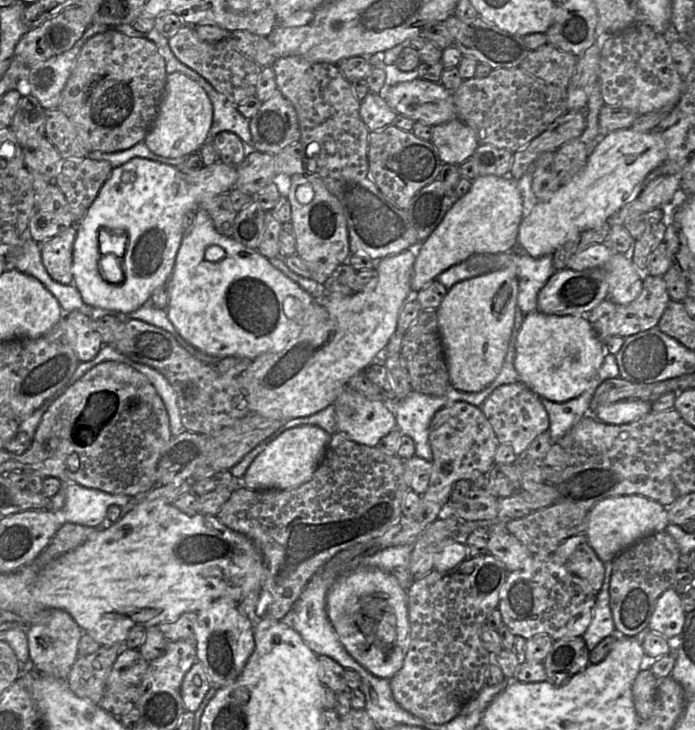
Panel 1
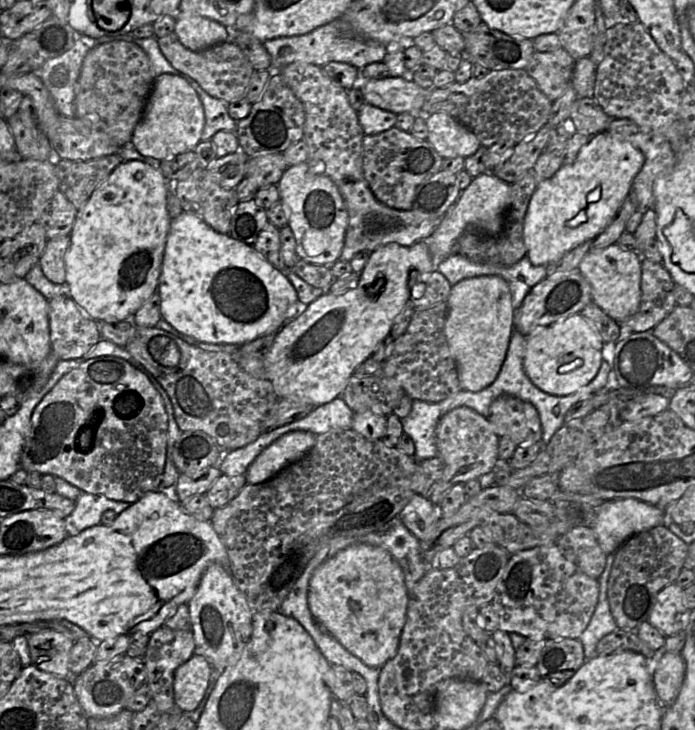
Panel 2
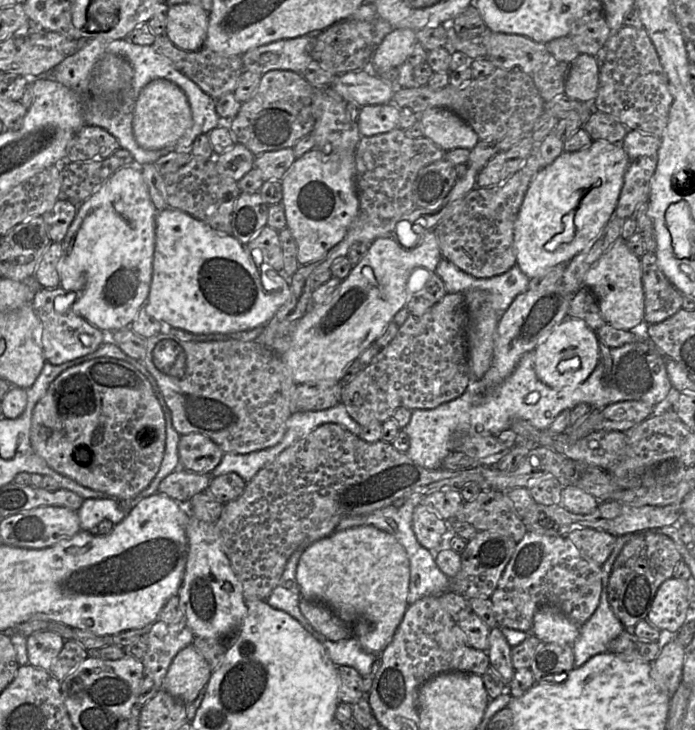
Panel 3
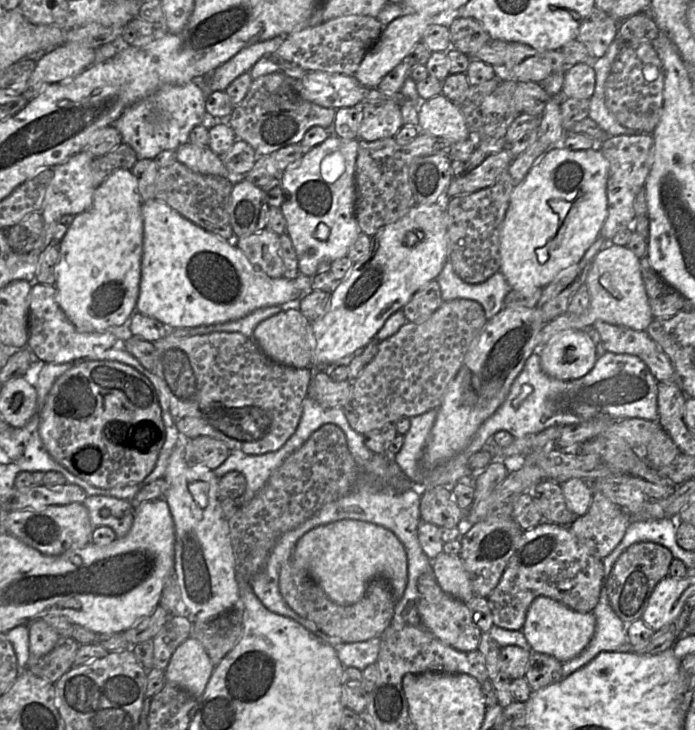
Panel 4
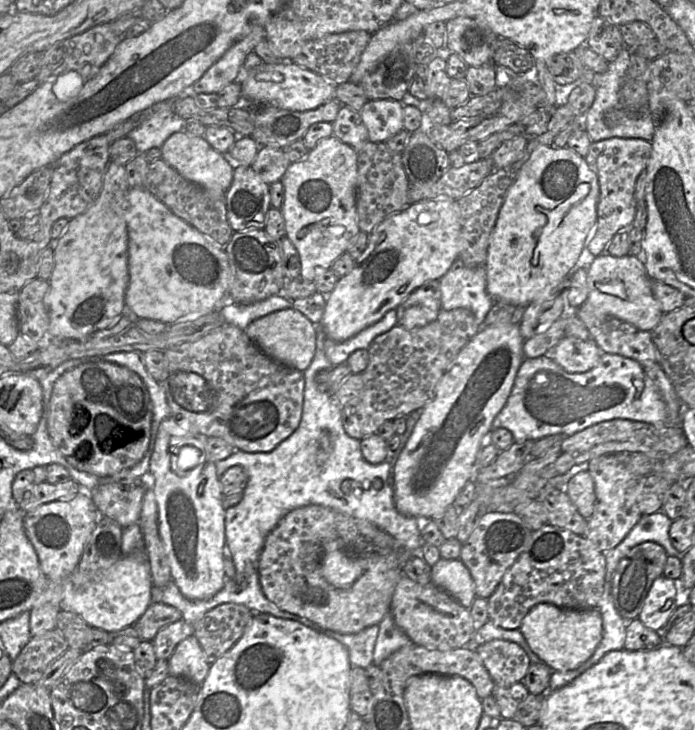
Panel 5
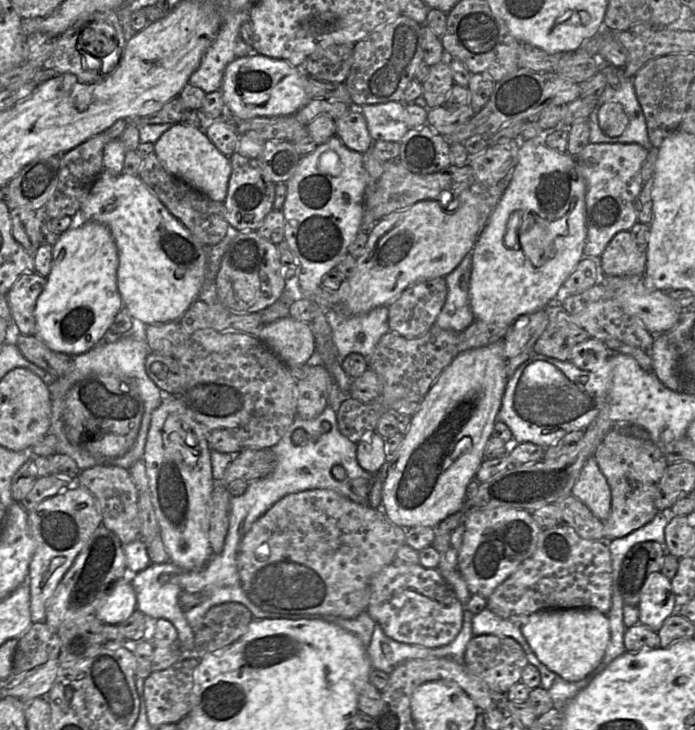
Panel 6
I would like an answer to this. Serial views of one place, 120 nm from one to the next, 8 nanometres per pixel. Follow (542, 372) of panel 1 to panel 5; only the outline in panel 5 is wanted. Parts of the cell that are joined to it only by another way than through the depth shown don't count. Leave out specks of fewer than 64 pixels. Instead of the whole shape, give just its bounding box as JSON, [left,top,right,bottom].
[549,336,602,373]

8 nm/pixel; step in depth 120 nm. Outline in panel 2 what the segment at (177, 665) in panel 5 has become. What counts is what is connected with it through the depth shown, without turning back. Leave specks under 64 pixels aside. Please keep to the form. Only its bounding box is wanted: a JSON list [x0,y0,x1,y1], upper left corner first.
[174,653,210,713]

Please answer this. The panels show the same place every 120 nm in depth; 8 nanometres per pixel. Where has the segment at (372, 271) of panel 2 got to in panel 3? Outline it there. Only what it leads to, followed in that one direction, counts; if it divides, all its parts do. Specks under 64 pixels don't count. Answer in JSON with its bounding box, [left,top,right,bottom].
[280,230,442,386]

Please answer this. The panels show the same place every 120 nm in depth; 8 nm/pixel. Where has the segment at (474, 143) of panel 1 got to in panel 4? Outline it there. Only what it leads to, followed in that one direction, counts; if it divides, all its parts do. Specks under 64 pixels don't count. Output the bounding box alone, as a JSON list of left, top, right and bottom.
[418,94,470,144]

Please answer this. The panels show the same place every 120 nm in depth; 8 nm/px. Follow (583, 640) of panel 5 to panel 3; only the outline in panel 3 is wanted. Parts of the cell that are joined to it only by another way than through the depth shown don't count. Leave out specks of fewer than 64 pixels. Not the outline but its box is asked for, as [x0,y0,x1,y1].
[531,604,580,645]

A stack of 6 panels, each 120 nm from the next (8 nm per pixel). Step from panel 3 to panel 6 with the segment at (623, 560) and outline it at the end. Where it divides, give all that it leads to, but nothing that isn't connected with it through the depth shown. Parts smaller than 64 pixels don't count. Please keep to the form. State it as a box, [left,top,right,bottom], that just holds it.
[618,541,665,606]

